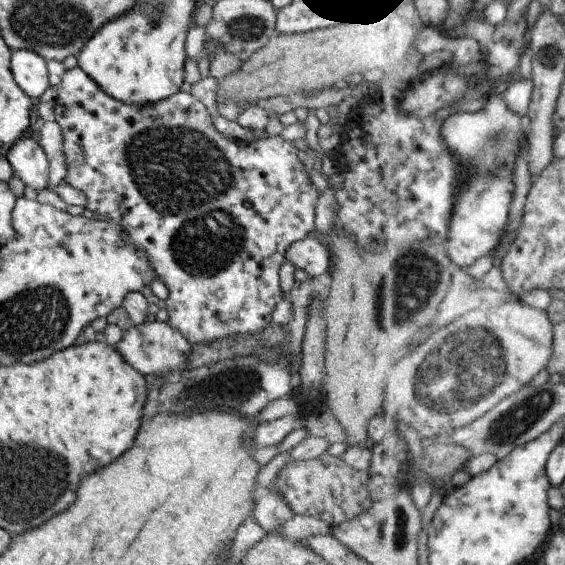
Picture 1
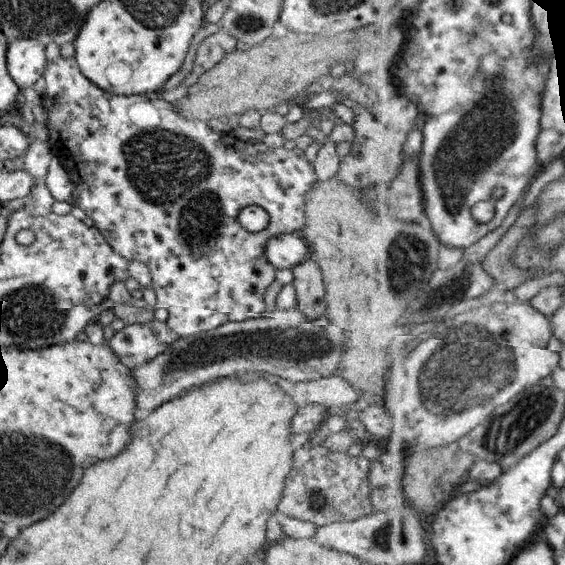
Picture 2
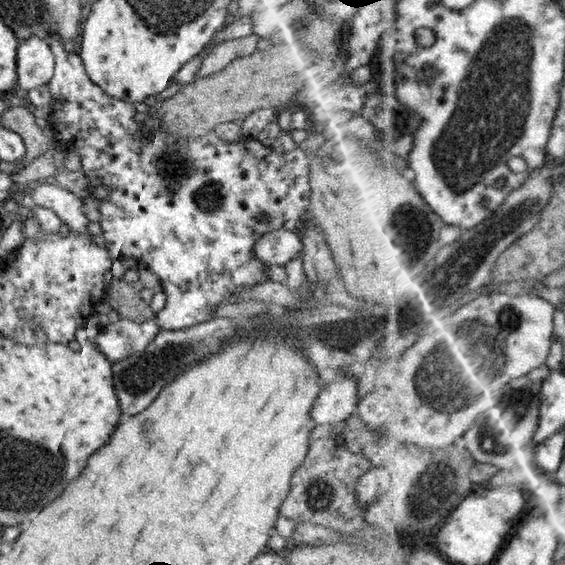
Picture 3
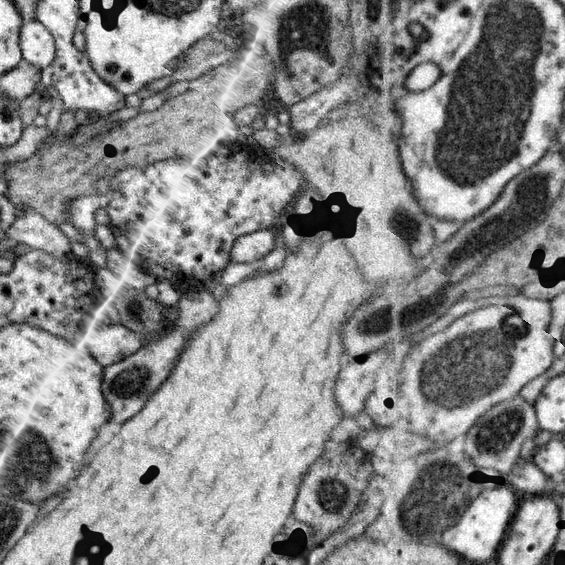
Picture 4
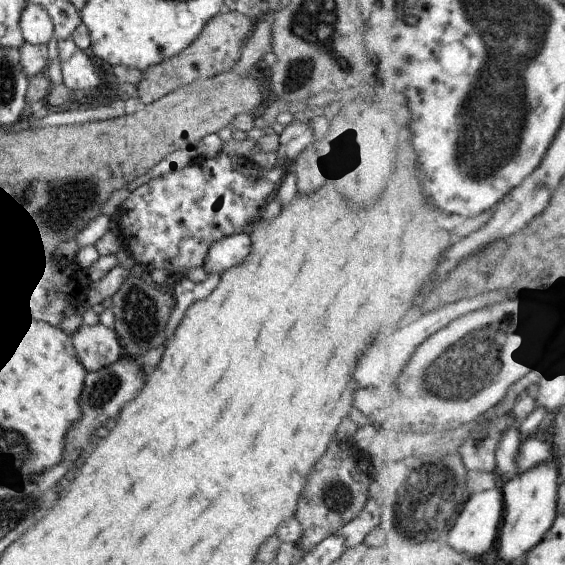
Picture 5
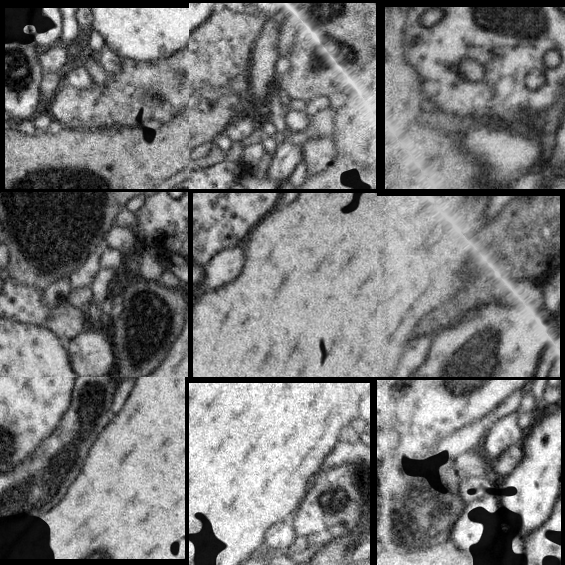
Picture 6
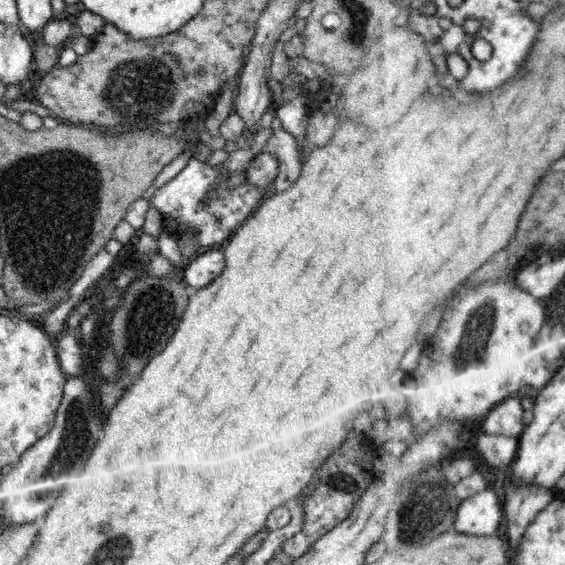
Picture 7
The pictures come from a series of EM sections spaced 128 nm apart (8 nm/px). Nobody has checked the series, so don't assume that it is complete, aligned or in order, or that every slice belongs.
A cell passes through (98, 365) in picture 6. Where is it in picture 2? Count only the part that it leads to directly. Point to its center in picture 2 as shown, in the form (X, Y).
(137, 345)

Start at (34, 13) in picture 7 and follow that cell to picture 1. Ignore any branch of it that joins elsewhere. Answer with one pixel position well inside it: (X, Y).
(29, 70)

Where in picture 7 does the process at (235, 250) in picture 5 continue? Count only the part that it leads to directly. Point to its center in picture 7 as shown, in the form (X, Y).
(205, 266)

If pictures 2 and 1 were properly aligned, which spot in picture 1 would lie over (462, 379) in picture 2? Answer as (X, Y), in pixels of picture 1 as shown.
(455, 378)

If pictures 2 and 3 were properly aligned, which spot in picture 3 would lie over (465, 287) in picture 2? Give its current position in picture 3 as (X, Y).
(472, 278)

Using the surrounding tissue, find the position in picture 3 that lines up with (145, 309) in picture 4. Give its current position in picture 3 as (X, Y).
(142, 307)

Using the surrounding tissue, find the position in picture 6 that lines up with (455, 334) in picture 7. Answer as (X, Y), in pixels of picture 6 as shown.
(457, 343)

